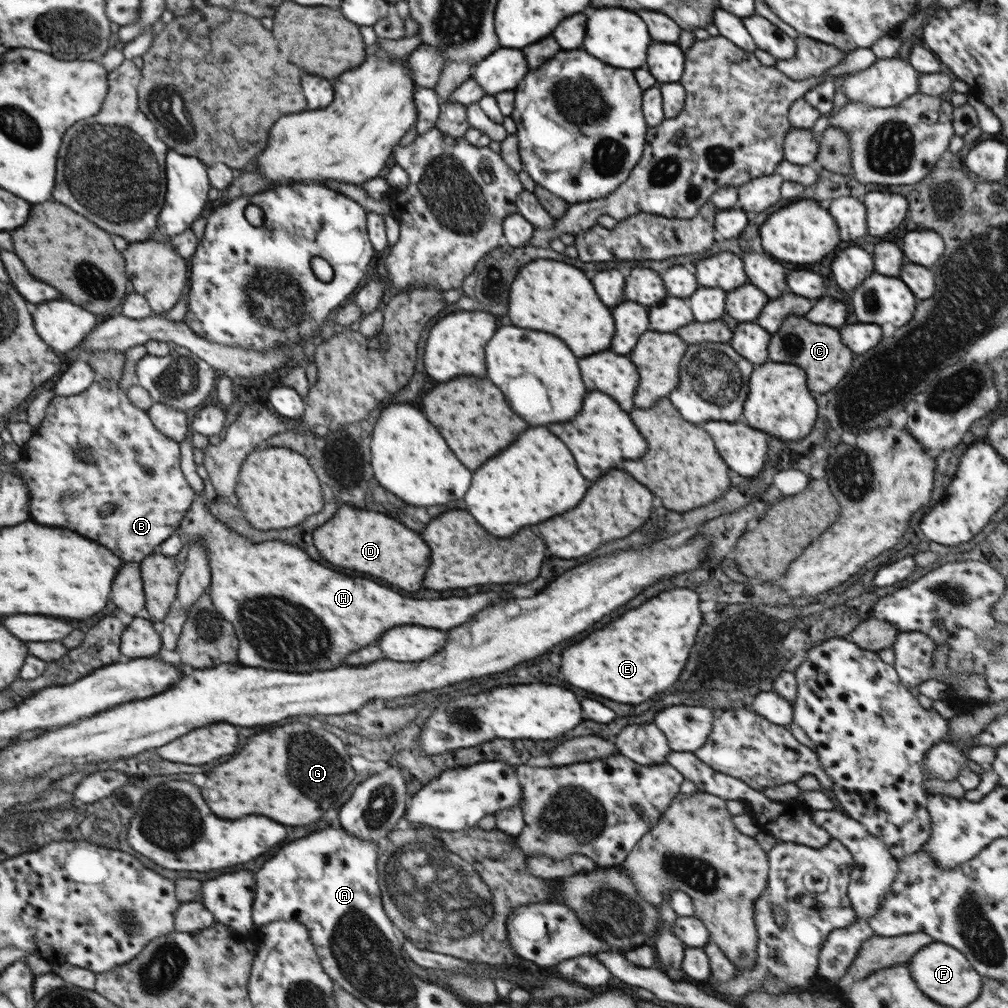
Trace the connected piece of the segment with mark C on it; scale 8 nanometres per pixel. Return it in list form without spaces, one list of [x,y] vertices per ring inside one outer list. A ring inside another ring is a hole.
[[[788,316],[780,330],[772,336],[772,342],[768,346],[768,356],[774,362],[784,364],[796,364],[806,370],[808,374],[808,388],[812,392],[828,392],[832,390],[850,370],[854,354],[850,348],[846,348],[840,340],[840,332],[828,326],[818,326],[808,322],[800,316]]]

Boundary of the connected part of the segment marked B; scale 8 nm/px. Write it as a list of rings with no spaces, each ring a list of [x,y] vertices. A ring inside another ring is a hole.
[[[96,379],[84,392],[79,392],[74,396],[54,396],[46,407],[45,417],[40,425],[34,428],[30,440],[21,447],[20,460],[11,462],[3,459],[2,468],[9,474],[17,476],[29,492],[34,492],[30,500],[34,500],[34,520],[38,524],[46,526],[62,526],[62,528],[74,528],[74,532],[82,532],[82,536],[90,536],[90,540],[98,540],[102,546],[110,548],[112,552],[120,554],[122,560],[140,564],[148,555],[154,554],[154,548],[162,544],[167,538],[174,534],[178,524],[182,524],[188,515],[188,510],[194,502],[196,492],[189,484],[188,478],[181,469],[181,445],[179,441],[171,439],[159,430],[145,410],[139,409],[137,405],[129,399],[128,392],[120,388],[116,379]]]

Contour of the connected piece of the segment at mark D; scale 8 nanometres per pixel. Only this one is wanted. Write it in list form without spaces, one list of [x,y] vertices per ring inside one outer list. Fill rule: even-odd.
[[[342,506],[326,524],[314,530],[314,544],[328,562],[366,572],[408,592],[418,592],[422,588],[422,578],[430,566],[430,548],[414,530],[384,514],[350,506]]]

